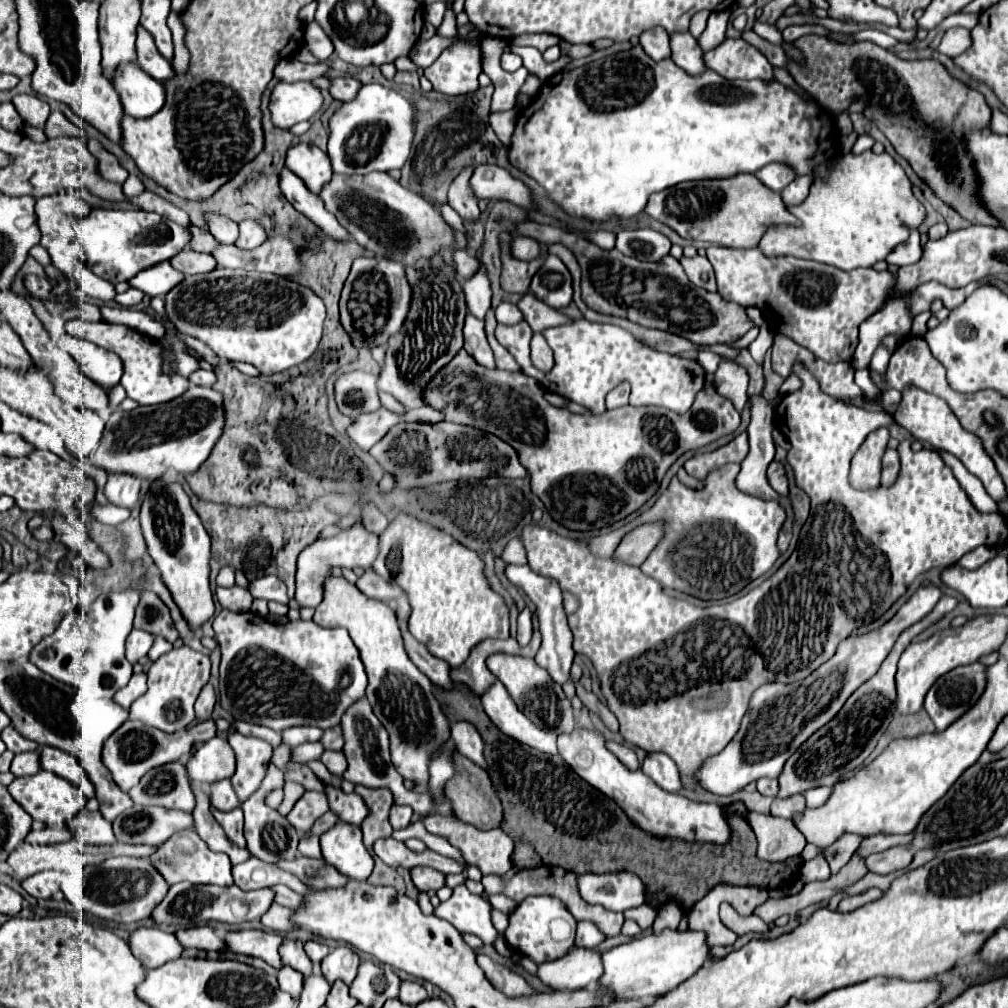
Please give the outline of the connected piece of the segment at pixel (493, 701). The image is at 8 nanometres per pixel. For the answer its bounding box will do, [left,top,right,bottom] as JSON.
[481,682,559,754]

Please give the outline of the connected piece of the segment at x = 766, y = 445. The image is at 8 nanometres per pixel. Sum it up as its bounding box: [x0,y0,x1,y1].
[737,396,793,512]

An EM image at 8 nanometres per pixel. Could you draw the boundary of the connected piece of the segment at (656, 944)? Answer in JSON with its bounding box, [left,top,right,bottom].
[597,930,709,1000]

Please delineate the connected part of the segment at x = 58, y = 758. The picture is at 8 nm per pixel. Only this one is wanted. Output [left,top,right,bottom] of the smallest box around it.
[41,746,95,798]

